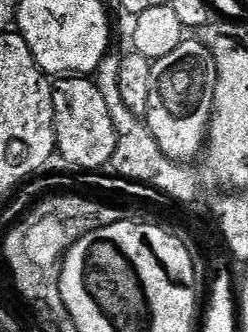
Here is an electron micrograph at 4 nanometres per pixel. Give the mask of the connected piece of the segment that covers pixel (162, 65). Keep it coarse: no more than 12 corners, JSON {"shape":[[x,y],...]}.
{"shape":[[183,39],[152,63],[144,123],[170,160],[203,151],[216,62]]}

